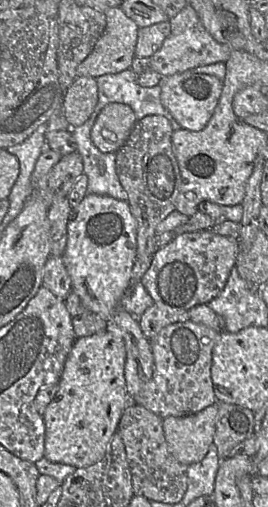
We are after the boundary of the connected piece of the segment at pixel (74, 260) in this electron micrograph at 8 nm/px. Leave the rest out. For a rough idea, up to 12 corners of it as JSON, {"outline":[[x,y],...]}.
{"outline":[[87,194],[62,259],[83,305],[122,330],[132,399],[154,370],[132,283],[137,223],[128,202]]}

